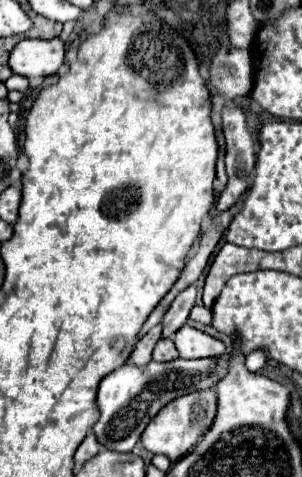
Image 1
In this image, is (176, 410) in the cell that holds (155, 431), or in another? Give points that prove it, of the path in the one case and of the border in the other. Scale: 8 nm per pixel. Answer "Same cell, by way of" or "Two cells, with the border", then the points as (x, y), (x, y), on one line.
Same cell, by way of (166, 423)

